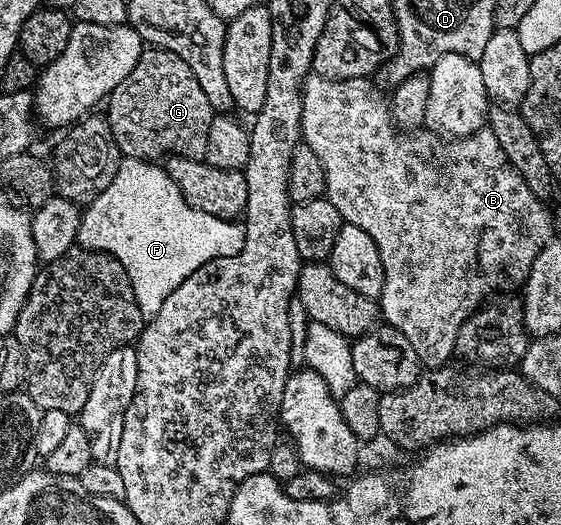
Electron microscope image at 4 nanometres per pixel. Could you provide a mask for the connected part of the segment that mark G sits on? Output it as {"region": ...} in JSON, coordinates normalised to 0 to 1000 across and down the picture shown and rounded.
{"region":[[[273,90],[255,91],[242,128],[235,128],[235,143],[228,143],[221,158],[214,158],[196,175],[187,200],[200,257],[219,299],[282,303],[282,297],[287,301],[291,295],[308,295],[340,303],[365,301],[371,280],[371,234],[378,234],[385,211],[371,196],[371,181],[364,181],[357,158],[349,158],[342,128],[335,128],[335,120],[321,112],[321,105],[307,105],[307,97]]]}

